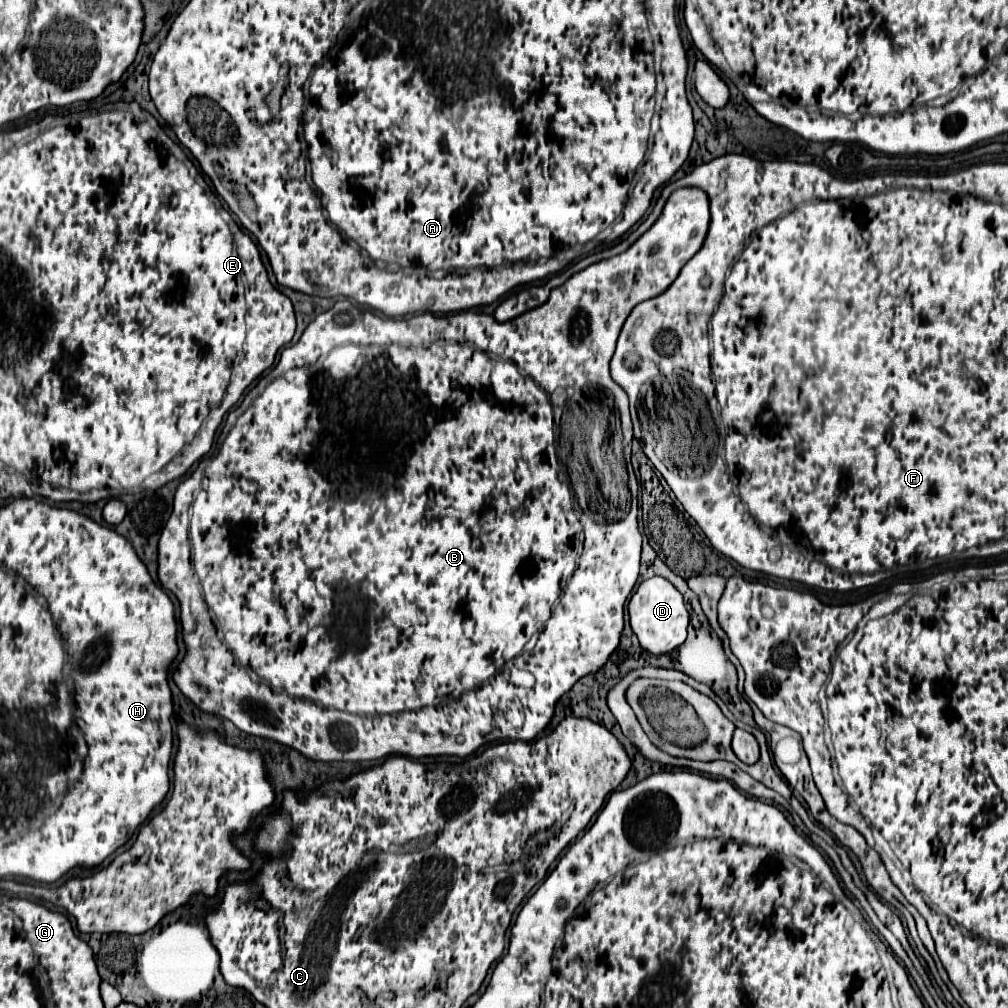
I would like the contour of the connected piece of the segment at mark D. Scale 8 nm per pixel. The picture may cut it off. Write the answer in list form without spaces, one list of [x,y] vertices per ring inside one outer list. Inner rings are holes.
[[[654,576],[638,584],[636,592],[628,602],[628,616],[632,632],[638,636],[640,646],[650,654],[666,654],[686,640],[688,610],[684,606],[682,594],[662,576]]]

